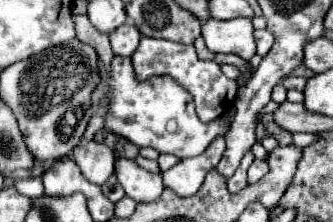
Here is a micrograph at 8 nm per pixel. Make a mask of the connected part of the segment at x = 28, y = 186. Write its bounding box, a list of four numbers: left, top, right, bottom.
[16,179,42,197]

